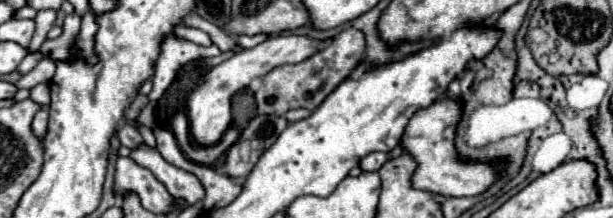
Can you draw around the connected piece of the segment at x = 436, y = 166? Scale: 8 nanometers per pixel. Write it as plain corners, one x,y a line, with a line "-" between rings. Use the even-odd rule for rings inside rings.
446,98
442,102
434,102
428,108
418,110
400,140
402,150
416,160
416,170
412,174
412,188
434,192
440,196
476,196
482,194
504,170
504,162
492,162
492,164
468,164
460,162
454,148
454,132
456,124
460,120
462,104
460,100

